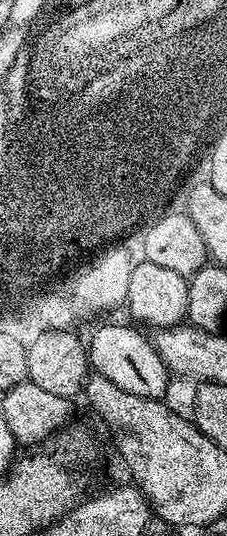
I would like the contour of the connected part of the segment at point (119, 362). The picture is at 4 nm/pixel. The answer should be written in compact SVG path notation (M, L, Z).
M102 324L88 336L88 364L97 375L108 378L120 386L120 390L128 390L128 394L136 394L140 398L162 400L166 387L172 381L171 373L154 349L153 339L145 336L137 327L129 328L126 324Z

